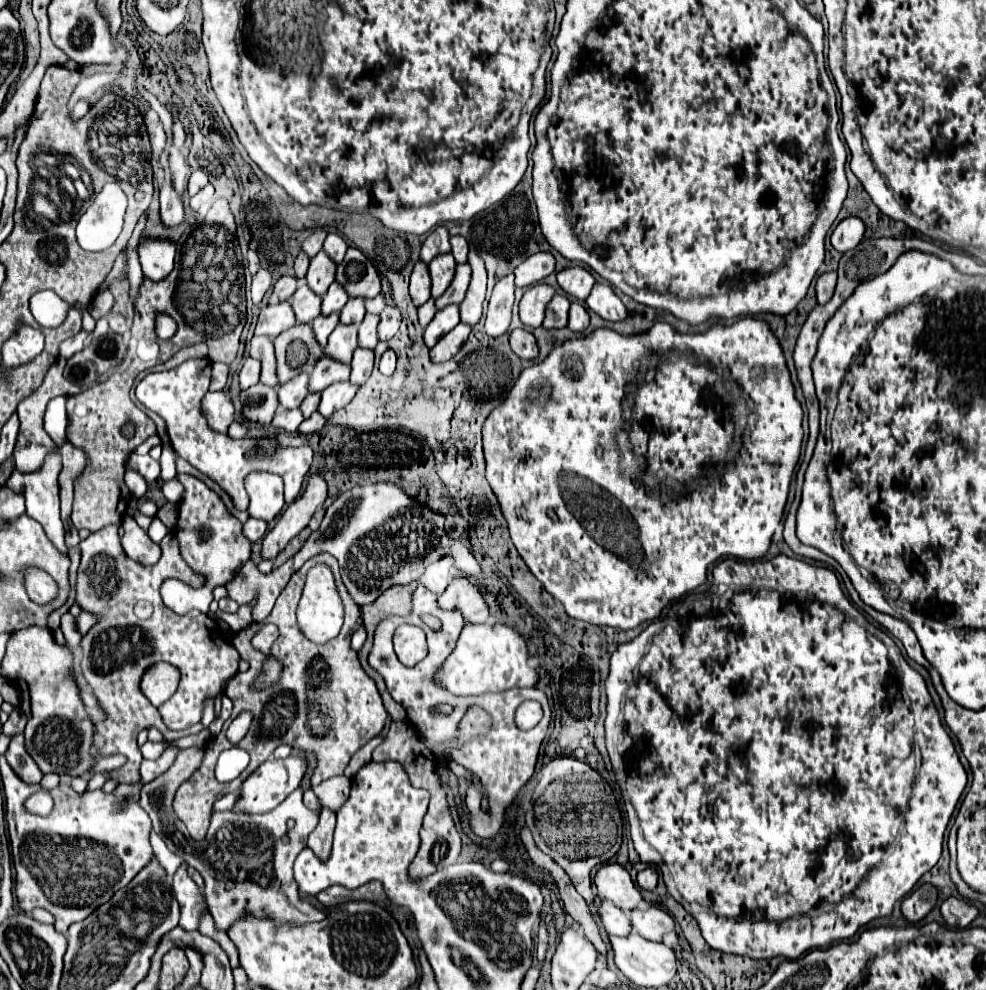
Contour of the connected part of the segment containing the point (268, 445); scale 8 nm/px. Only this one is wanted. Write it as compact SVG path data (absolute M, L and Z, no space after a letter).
M191 359L179 367L163 373L149 373L137 385L137 399L143 407L155 411L167 423L173 449L203 475L213 479L229 497L239 511L247 509L247 493L243 479L251 471L271 471L281 475L284 481L284 499L291 505L303 485L303 479L311 467L313 451L309 445L301 447L283 447L273 439L231 439L229 435L215 433L207 427L205 417L201 415L201 397L209 391L211 381L211 361L209 359Z

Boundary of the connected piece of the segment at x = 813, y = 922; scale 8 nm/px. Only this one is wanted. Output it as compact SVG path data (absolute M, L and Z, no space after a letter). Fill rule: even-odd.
M777 555L777 557L773 557L773 559L769 559L769 561L739 561L739 559L723 559L723 561L721 561L721 563L717 563L717 565L715 565L715 569L713 569L713 581L711 581L711 583L721 583L721 585L723 585L723 587L719 587L719 585L717 585L717 587L711 587L711 591L709 591L709 589L707 589L707 591L703 591L703 593L689 593L689 595L685 595L685 597L683 597L683 599L681 599L681 601L677 601L677 605L675 605L675 607L673 607L673 609L671 609L671 611L669 611L669 615L667 615L667 617L665 617L665 619L663 619L663 621L660 621L660 620L657 620L657 621L653 621L653 622L652 622L652 623L651 623L651 624L650 624L650 625L649 625L649 627L647 627L647 629L645 629L645 631L641 631L641 633L639 633L639 635L637 635L637 637L635 637L635 639L631 639L631 641L627 641L627 643L621 643L621 645L619 645L619 647L617 647L617 649L615 649L615 653L613 653L613 655L611 655L611 663L609 663L609 677L607 677L607 681L605 681L605 693L606 693L606 695L607 695L607 708L606 708L606 710L607 710L607 716L606 716L606 719L605 719L605 722L604 722L604 727L605 727L605 741L606 741L606 748L607 748L607 751L608 751L608 754L609 754L609 758L610 758L610 761L611 761L611 765L612 765L612 770L613 770L613 773L614 773L614 774L615 774L615 777L616 777L616 781L617 781L617 783L618 783L618 784L619 784L619 787L620 787L620 788L621 788L621 791L622 791L622 800L623 800L623 802L624 802L624 809L626 809L626 814L627 814L627 821L628 821L628 825L629 825L629 831L630 831L630 835L631 835L631 839L632 839L632 841L633 841L633 845L634 845L634 847L635 847L635 851L637 851L637 853L639 853L639 857L641 857L641 861L643 861L643 863L647 863L647 865L651 865L651 867L655 867L655 869L661 869L661 873L663 873L663 881L664 881L664 883L665 883L665 885L666 885L666 888L667 888L667 891L668 891L668 893L669 893L669 894L670 894L670 895L671 895L671 896L672 896L672 897L673 897L673 898L674 898L674 899L675 899L675 900L676 900L676 901L678 901L678 902L679 902L679 903L681 903L681 905L683 905L683 907L685 907L685 911L687 911L687 913L689 913L689 915L691 915L691 917L693 917L693 919L695 919L695 921L697 921L697 923L699 923L699 929L701 929L701 935L703 935L703 939L705 939L705 941L707 941L707 943L709 943L709 945L711 945L711 947L713 947L713 949L717 949L717 951L723 951L723 953L733 953L733 955L747 955L747 957L751 957L751 959L771 959L771 957L777 957L777 955L783 955L783 957L791 957L791 959L797 959L797 957L799 957L799 955L803 955L803 953L805 953L805 951L811 951L811 949L823 949L823 947L827 947L827 945L831 945L831 943L837 943L837 941L843 941L843 939L849 939L849 937L853 937L853 935L855 935L855 933L857 933L857 929L859 929L859 927L863 927L863 925L867 925L867 923L869 923L869 921L871 921L871 919L877 919L877 917L887 917L887 915L891 915L891 911L893 911L893 907L895 907L895 903L897 903L897 901L899 901L899 899L901 899L901 897L905 897L905 895L907 895L907 893L909 893L909 891L911 891L911 889L913 889L913 885L915 885L915 883L917 883L917 881L919 881L919 879L921 879L921 875L923 875L923 873L927 873L927 871L929 871L929 869L931 869L931 867L933 867L933 865L935 865L935 863L937 863L937 861L939 861L939 857L941 857L941 847L943 847L943 833L945 833L945 829L947 829L947 823L949 823L949 819L951 819L951 815L953 815L953 809L955 809L955 805L957 805L957 801L959 801L959 797L961 797L961 793L963 793L963 789L965 789L965 785L967 785L967 773L965 773L965 769L963 769L963 765L961 765L961 761L959 761L959 757L957 757L957 751L955 751L955 745L953 745L953 741L951 741L951 737L949 737L949 735L947 735L947 731L945 731L945 729L943 729L943 725L941 725L941 721L939 721L939 713L937 713L937 709L935 709L935 705L933 705L933 701L931 701L931 697L929 697L929 691L927 691L927 689L923 689L923 687L919 687L919 689L915 689L915 691L907 691L907 695L909 695L909 697L907 697L907 695L905 695L905 691L901 691L901 687L897 687L897 675L893 675L893 665L891 665L891 663L889 663L889 653L891 653L891 659L893 659L893 663L907 663L907 661L905 661L905 659L903 659L903 657L901 657L901 653L899 653L899 649L897 649L897 645L895 645L895 643L893 643L893 641L891 641L891 639L889 639L889 635L887 635L887 633L883 633L883 631L881 631L881 629L877 629L877 627L873 627L873 625L869 625L869 621L867 621L867 619L865 619L865 617L863 617L863 615L861 615L861 613L859 613L859 611L857 611L857 609L855 609L855 607L853 607L853 605L851 605L851 601L847 601L847 597L845 597L845 595L843 595L843 590L842 590L842 588L841 588L841 586L840 586L840 583L839 583L839 581L837 581L837 577L836 577L836 575L835 575L835 573L834 573L834 572L833 572L833 571L831 571L831 569L829 569L829 568L827 568L827 567L825 567L825 566L822 566L822 565L820 565L820 564L817 564L817 563L815 563L815 564L812 564L812 565L811 565L811 563L805 563L805 561L801 561L801 559L797 559L797 558L793 558L793 557L787 557L787 555ZM909 699L911 699L911 703L917 703L917 719L915 719L915 717L913 717L913 711L911 711L911 703L909 703Z

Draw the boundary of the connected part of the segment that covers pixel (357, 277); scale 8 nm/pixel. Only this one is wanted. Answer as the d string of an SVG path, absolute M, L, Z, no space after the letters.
M355 247L347 249L341 265L337 265L335 281L349 293L349 297L373 299L381 293L381 277L373 263Z

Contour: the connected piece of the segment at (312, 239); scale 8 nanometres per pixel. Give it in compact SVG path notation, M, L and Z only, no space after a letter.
M317 229L315 233L311 233L311 235L303 241L303 247L301 247L303 253L309 255L309 257L315 257L315 255L321 251L321 247L323 247L325 237L327 237L327 231L323 231L323 229Z

